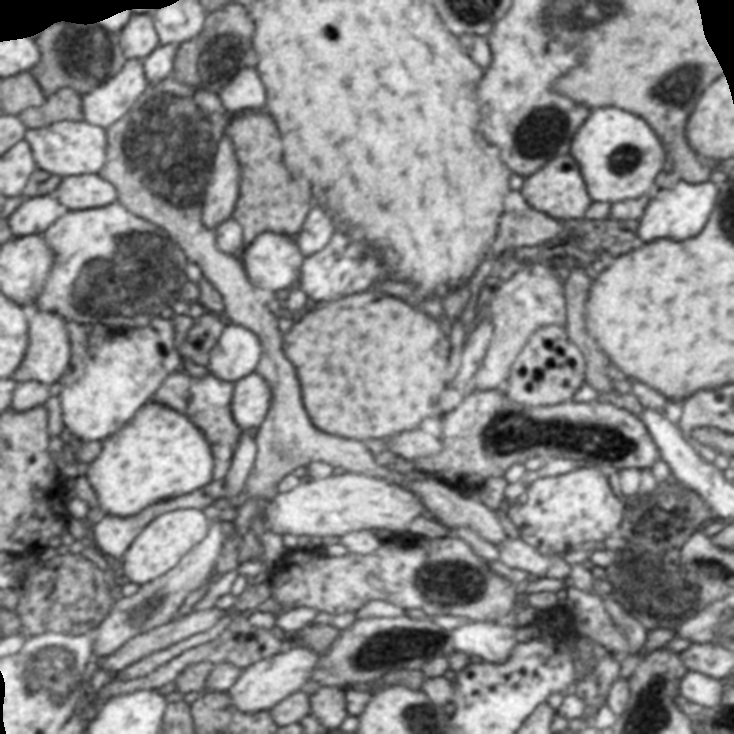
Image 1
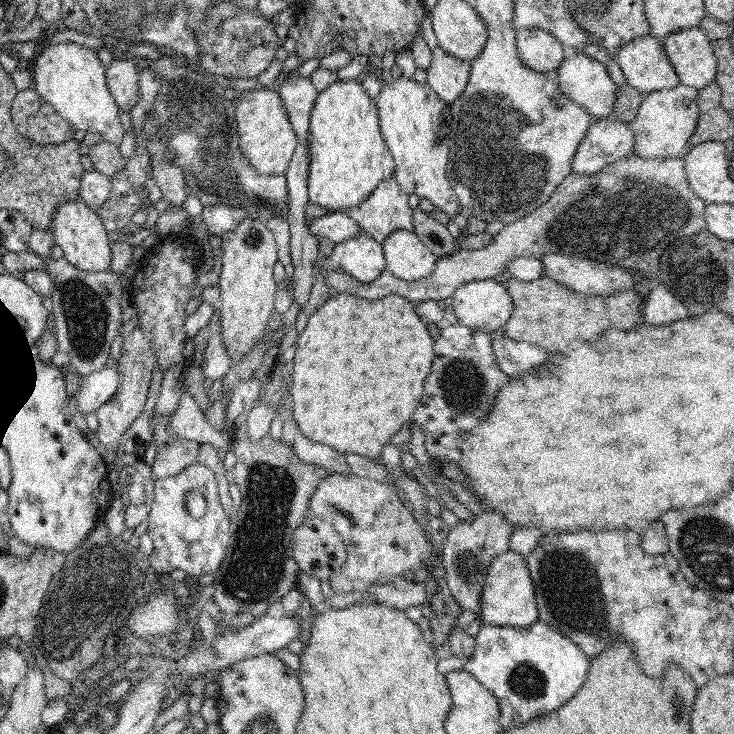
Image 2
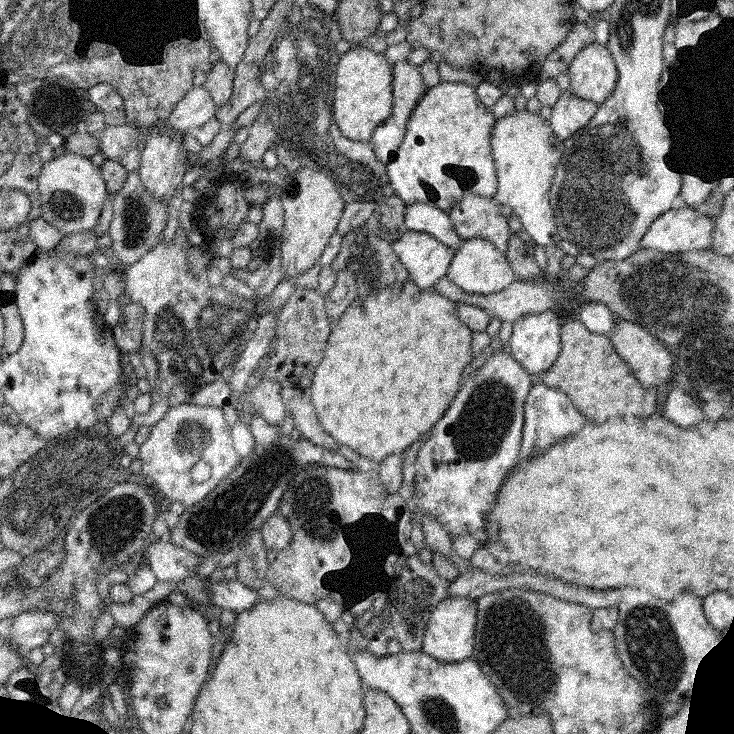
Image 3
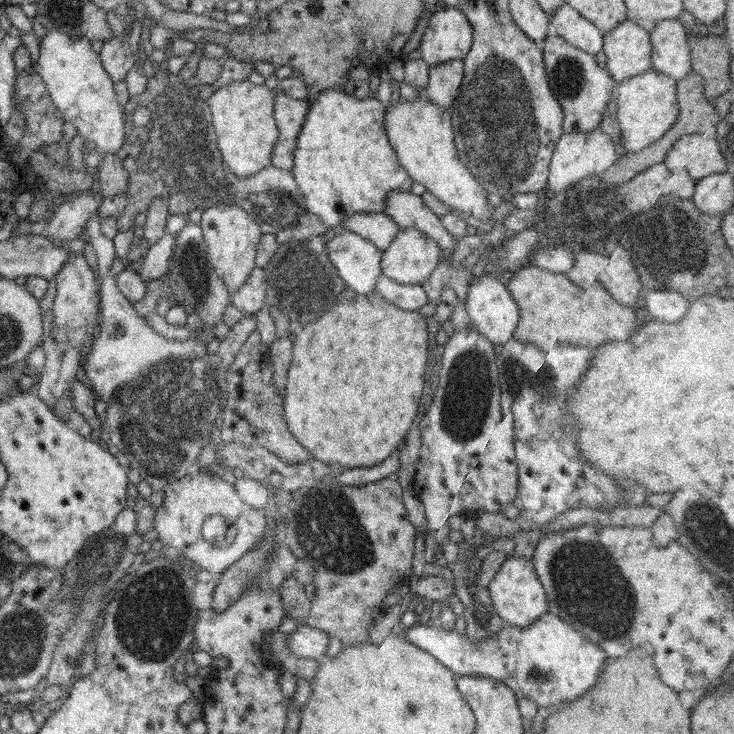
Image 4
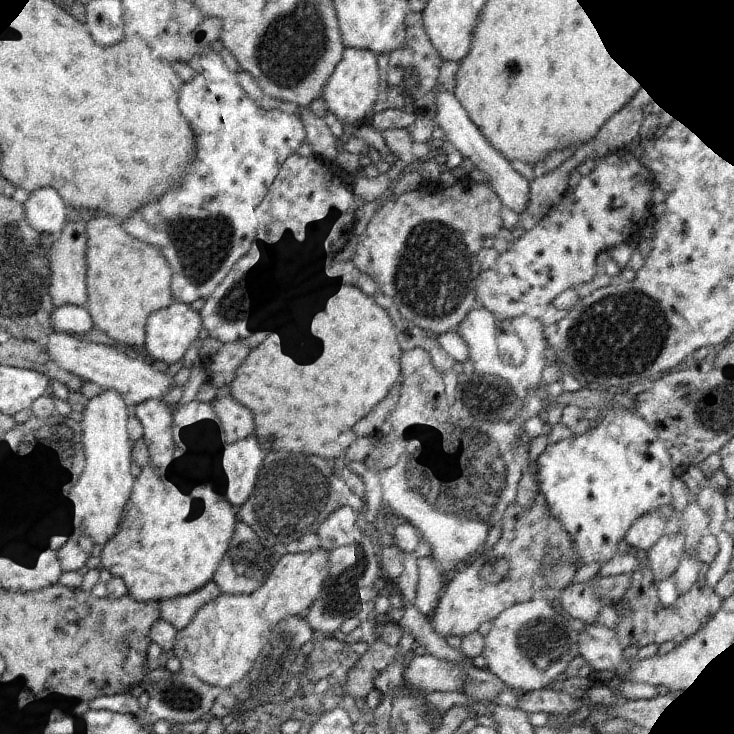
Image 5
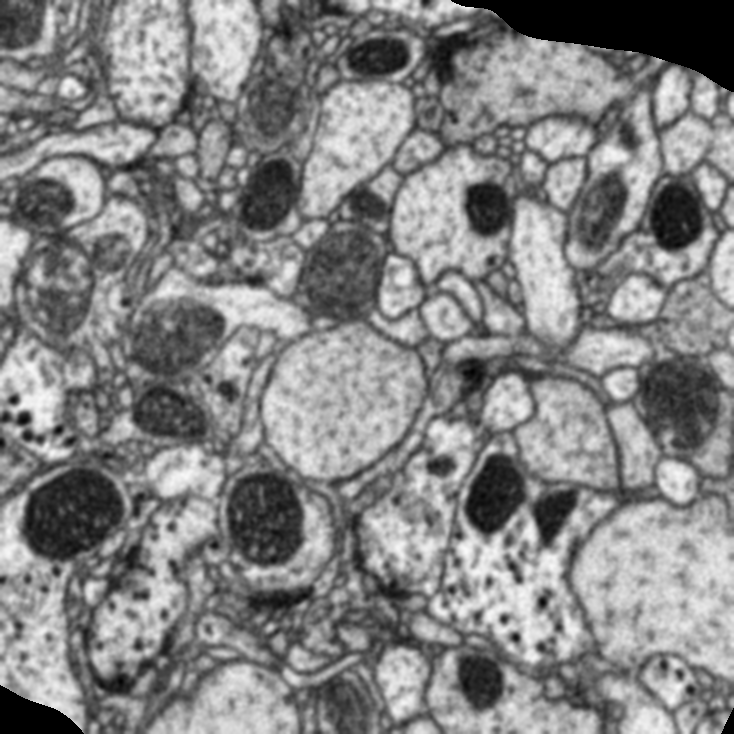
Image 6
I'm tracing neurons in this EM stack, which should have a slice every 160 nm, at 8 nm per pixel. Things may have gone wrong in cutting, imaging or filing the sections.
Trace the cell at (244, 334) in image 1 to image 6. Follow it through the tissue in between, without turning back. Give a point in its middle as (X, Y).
(446, 320)

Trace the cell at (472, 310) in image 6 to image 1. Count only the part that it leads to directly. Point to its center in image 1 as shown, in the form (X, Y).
(244, 456)

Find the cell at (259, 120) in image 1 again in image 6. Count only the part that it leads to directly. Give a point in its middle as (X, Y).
(568, 439)

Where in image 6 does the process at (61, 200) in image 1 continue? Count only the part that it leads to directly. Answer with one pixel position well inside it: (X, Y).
(637, 299)

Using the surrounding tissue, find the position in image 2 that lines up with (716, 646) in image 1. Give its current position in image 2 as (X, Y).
(6, 654)

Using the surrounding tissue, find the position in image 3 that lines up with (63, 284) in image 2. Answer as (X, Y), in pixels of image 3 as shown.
(126, 179)

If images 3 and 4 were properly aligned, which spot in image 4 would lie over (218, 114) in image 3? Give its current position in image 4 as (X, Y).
(105, 192)

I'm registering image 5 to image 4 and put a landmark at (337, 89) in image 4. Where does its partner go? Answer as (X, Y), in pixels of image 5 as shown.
(136, 612)

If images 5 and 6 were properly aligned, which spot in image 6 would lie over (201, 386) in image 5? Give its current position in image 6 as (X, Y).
(456, 352)

